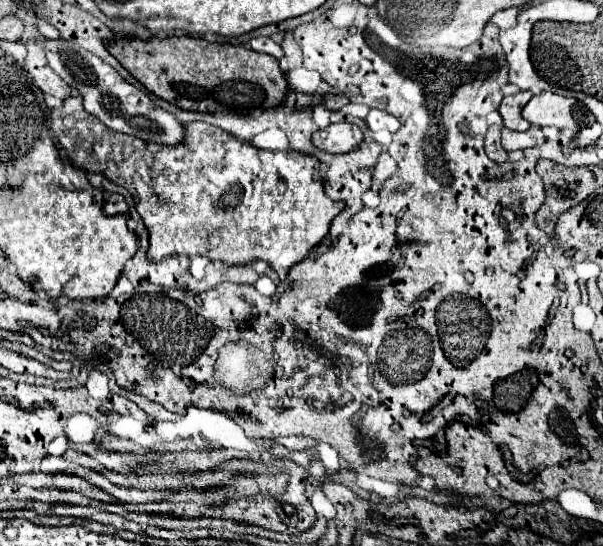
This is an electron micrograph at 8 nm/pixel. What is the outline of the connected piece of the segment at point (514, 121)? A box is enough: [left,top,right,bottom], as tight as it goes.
[499,91,533,131]

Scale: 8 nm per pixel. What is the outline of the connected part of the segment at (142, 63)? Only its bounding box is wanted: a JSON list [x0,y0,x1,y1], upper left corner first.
[109,37,291,113]

